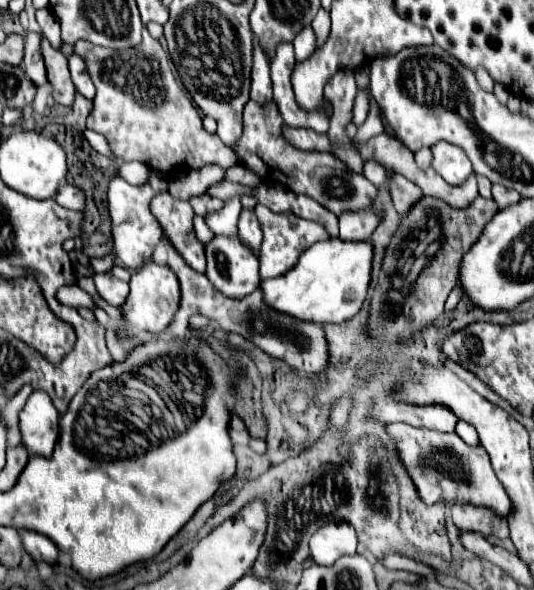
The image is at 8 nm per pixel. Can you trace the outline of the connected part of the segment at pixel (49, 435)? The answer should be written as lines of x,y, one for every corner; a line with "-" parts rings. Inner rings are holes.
34,390
20,412
22,444
30,454
50,456
58,440
60,412
54,408
50,396
42,390

